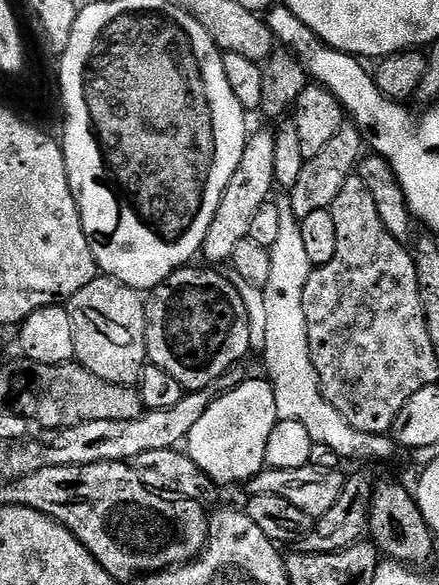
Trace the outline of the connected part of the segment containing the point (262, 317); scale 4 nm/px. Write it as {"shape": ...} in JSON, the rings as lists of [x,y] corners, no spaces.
{"shape":[[[276,193],[273,201],[279,210],[280,231],[278,239],[269,250],[271,269],[267,284],[263,289],[247,284],[241,281],[239,272],[232,269],[228,271],[227,277],[236,284],[239,296],[243,296],[243,304],[247,308],[250,347],[254,351],[263,349],[265,352],[265,376],[275,392],[277,417],[279,420],[295,420],[302,424],[310,433],[314,445],[325,444],[334,449],[342,461],[361,458],[389,460],[399,453],[397,442],[390,435],[359,432],[351,428],[320,393],[318,374],[311,363],[310,341],[307,340],[307,322],[303,311],[303,291],[315,267],[308,259],[300,219],[295,216],[288,193]]]}

